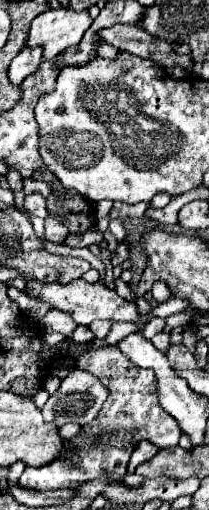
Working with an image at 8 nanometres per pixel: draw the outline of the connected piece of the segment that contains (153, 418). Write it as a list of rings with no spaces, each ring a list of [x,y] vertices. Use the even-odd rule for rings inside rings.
[[[117,345],[87,351],[83,357],[79,357],[77,367],[97,375],[109,389],[109,397],[101,407],[97,419],[87,423],[83,431],[75,437],[75,443],[79,443],[79,451],[83,451],[83,459],[79,459],[79,463],[49,463],[47,467],[39,469],[25,467],[19,479],[19,487],[23,489],[77,489],[91,479],[103,477],[105,473],[123,477],[129,457],[141,439],[157,443],[161,449],[175,447],[179,443],[179,423],[175,423],[175,419],[171,419],[171,415],[167,415],[167,411],[163,411],[163,407],[159,405],[157,379],[151,369],[141,369],[133,365],[131,359],[127,359],[127,355],[123,355]]]

